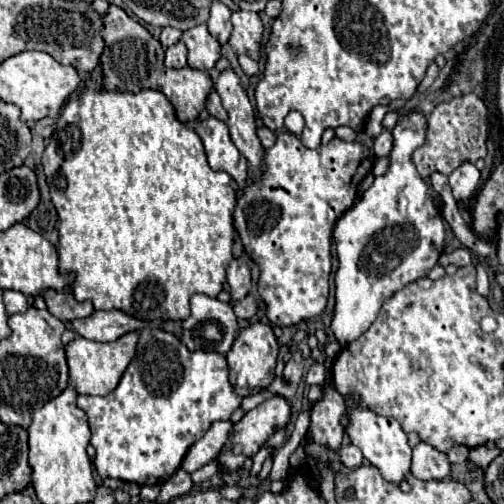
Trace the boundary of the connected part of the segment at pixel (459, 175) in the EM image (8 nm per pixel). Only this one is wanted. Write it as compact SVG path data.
M462 163L456 171L450 173L450 187L458 201L468 199L480 183L480 173L472 163Z

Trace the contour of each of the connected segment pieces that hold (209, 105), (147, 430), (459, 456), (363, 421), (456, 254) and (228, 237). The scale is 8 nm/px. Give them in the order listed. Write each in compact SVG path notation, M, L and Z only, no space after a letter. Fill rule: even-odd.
M216 89L210 91L210 95L208 95L208 99L206 99L206 109L208 109L208 113L210 113L212 117L216 117L216 119L220 119L220 121L226 121L226 119L228 119L228 115L226 115L226 111L224 111L224 107L222 107L222 101L220 101L220 95L216 93Z
M144 327L136 355L118 387L108 395L78 395L76 407L86 413L96 449L96 469L102 479L112 477L136 485L168 481L186 451L204 437L214 421L228 421L242 397L228 381L226 357L220 353L190 353L182 341L158 327Z
M462 445L454 446L447 453L448 460L451 464L463 463L468 458L469 449Z
M348 395L346 399L346 415L348 415L348 425L346 425L346 433L350 437L350 441L360 447L360 451L364 453L364 457L376 465L382 473L384 479L398 483L400 489L410 491L410 485L406 483L404 475L410 471L410 455L412 449L408 445L406 433L402 431L400 423L396 423L396 419L392 417L384 417L384 415L376 415L372 409L362 407L358 395Z
M460 247L460 249L454 249L452 253L441 254L438 263L443 267L446 267L448 263L454 263L456 267L464 267L464 265L472 263L472 259L470 259L470 251Z
M144 89L140 93L120 93L120 91L82 91L82 93L76 93L72 95L66 105L66 109L62 109L60 117L58 117L58 123L56 123L56 141L58 141L58 149L48 149L46 145L46 151L44 151L44 157L42 157L42 167L44 167L44 173L46 173L46 181L48 181L48 187L50 187L50 197L52 197L52 203L58 211L58 219L60 219L60 225L58 225L58 257L60 257L60 273L72 273L74 275L74 281L70 283L70 293L74 295L76 301L90 301L94 305L94 309L102 309L102 311L112 311L112 309L118 309L118 311L124 311L126 315L132 315L140 321L148 321L148 323L154 323L154 321L184 321L188 317L188 309L190 309L190 295L192 293L204 293L204 295L210 295L210 297L216 297L220 291L222 291L222 285L226 281L226 269L230 265L230 261L234 259L234 253L232 253L232 245L234 245L234 223L232 223L232 213L234 213L234 207L236 207L236 193L234 189L230 187L230 181L232 177L228 173L220 173L220 171L214 171L210 169L208 161L206 161L206 153L204 153L204 147L202 147L202 141L200 137L190 131L184 123L180 123L174 115L174 107L172 103L160 93L160 91L152 91L152 89Z

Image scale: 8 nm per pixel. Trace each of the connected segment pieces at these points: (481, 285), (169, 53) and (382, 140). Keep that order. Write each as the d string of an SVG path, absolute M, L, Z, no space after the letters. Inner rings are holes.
M478 265L478 277L476 277L476 285L478 285L478 293L488 297L490 293L490 275L488 275L488 269Z
M178 41L166 49L166 67L186 67L186 45Z
M384 129L382 135L378 139L374 139L372 149L374 149L376 157L386 157L390 153L390 149L392 149L392 133L388 129Z

